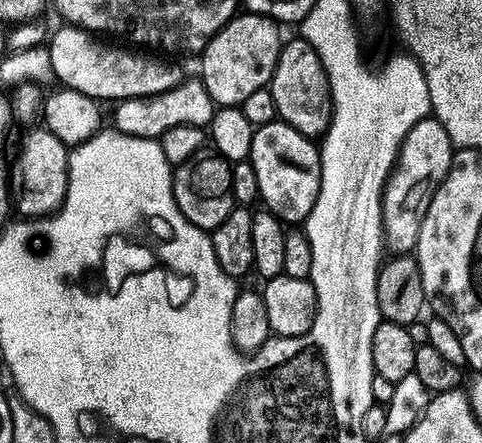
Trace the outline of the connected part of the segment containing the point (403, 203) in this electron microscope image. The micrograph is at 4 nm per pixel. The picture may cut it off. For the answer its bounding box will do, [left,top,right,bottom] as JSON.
[382,116,456,255]

